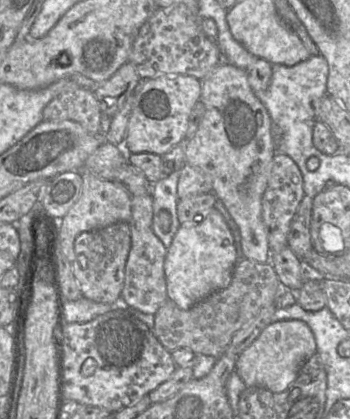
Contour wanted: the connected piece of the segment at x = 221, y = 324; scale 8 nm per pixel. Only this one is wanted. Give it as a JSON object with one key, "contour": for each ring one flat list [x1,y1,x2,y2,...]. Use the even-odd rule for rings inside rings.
{"contour":[[240,259,229,285,200,300,190,309,181,309,173,301,167,300,154,314,153,334,170,352,190,349,196,355,219,358,226,351,233,335,255,318,261,309,277,299,281,286,283,285,270,262]]}

